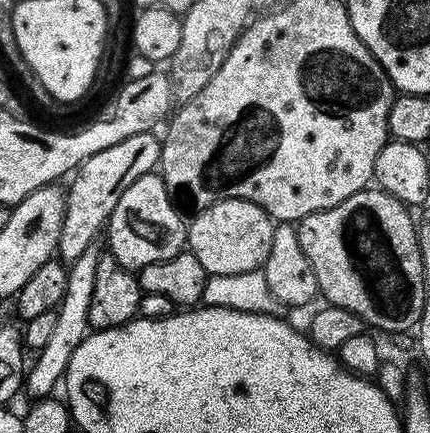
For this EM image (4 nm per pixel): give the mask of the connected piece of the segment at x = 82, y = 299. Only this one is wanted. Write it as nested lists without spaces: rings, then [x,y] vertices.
[[[93,241],[93,243],[87,246],[86,250],[79,258],[73,260],[68,265],[68,280],[67,280],[67,293],[65,293],[63,302],[56,309],[57,316],[55,327],[52,335],[50,335],[47,344],[38,351],[37,360],[28,367],[26,371],[26,377],[23,381],[26,393],[29,392],[30,397],[40,398],[42,396],[52,395],[56,389],[55,386],[60,380],[61,376],[64,374],[65,370],[72,365],[74,356],[76,355],[77,348],[81,345],[82,341],[88,335],[89,332],[89,314],[90,314],[90,304],[91,295],[94,293],[95,288],[95,273],[98,270],[98,262],[101,260],[103,255],[103,248],[98,241]]]

